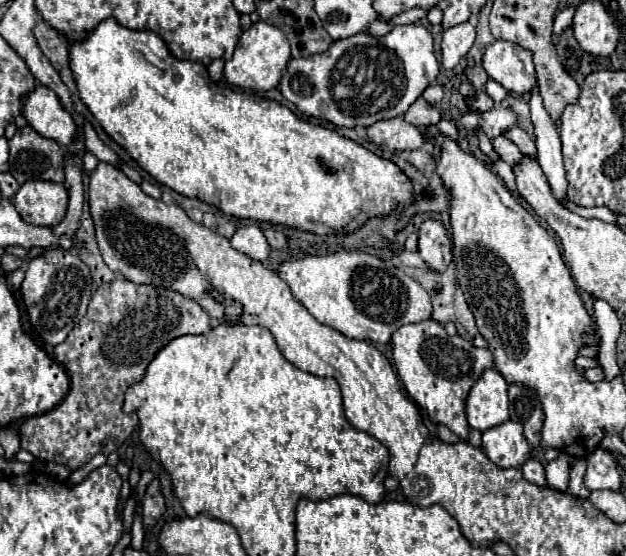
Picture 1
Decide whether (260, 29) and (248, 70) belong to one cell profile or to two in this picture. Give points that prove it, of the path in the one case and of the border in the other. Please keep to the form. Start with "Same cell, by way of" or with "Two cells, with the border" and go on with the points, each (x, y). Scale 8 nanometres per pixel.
Same cell, by way of (256, 47), (247, 60)

